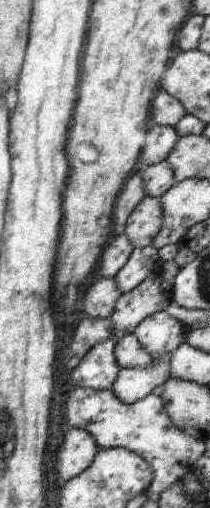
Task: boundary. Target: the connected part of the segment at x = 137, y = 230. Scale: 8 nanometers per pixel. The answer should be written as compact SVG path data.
M146 196L128 217L123 232L135 248L150 246L160 232L162 218L159 198Z

